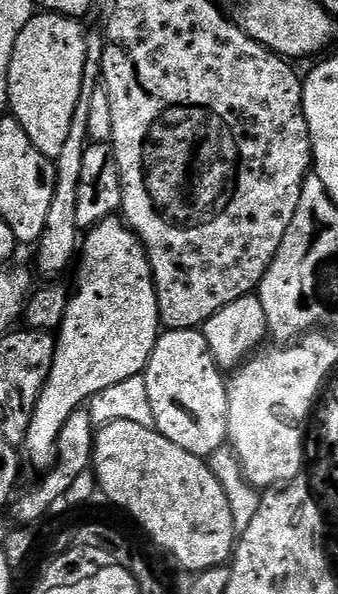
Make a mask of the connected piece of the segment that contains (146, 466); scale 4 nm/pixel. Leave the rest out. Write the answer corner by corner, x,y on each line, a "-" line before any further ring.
110,422
109,424
99,425
98,431
95,433
95,444
92,450
91,470
96,475
96,482
101,493
105,492
114,503
120,508
125,508
142,527
148,531
148,536
160,548
165,548
182,567
188,571
188,574
205,572
219,564
228,564
232,559
234,545
238,539
238,535
234,530
233,515
230,510
230,504
227,502
226,492
219,484
218,478
211,472
209,465
205,463
201,457
190,454
186,450
182,450
182,446
174,446
174,442
170,442
170,438
166,438
162,433
156,431
155,428
147,428
146,426
138,426
138,422

